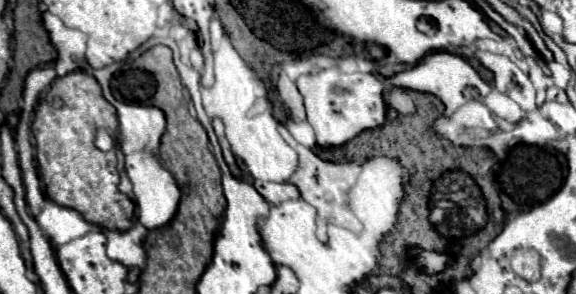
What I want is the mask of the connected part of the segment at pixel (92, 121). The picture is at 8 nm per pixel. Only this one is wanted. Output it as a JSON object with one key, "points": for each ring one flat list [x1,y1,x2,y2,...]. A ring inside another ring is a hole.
{"points":[[82,71,58,77,44,95,32,121,36,159,50,201,78,211,92,225,124,231,132,225,134,203,118,189,116,151,100,151,94,145,98,129,106,129,114,137,118,133,118,117,116,109,102,97,96,79]]}

